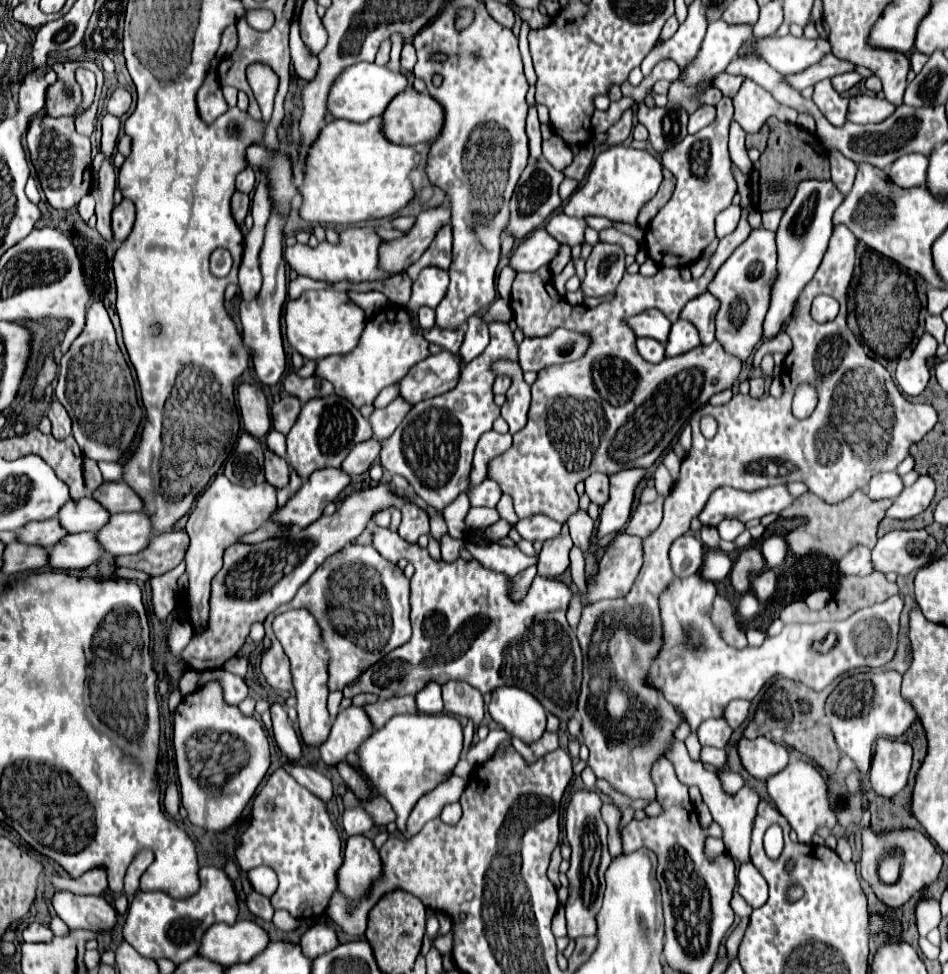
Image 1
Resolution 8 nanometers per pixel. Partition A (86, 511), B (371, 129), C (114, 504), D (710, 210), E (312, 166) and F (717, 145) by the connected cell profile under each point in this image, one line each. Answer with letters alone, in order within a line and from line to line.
A
B E
C
D F

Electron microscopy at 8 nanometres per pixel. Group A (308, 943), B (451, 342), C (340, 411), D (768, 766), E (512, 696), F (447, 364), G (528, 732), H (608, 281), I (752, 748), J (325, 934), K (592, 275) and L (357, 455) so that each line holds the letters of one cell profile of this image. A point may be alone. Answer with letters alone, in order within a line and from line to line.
A J
B
C
D I
E G
F
H K
L

